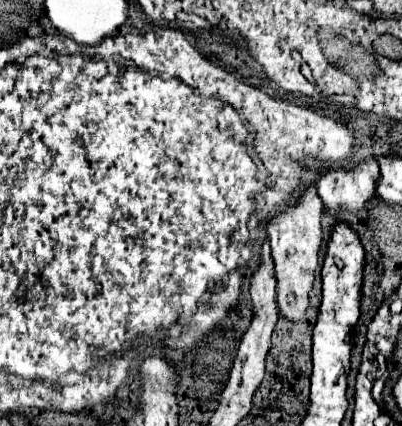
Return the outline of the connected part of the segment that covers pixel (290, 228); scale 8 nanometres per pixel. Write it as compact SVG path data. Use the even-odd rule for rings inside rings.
M309 184L307 190L297 200L297 204L293 204L287 212L269 218L265 224L271 240L271 252L275 260L275 272L277 272L279 310L291 322L303 320L303 314L307 312L307 306L309 306L309 290L313 288L317 254L321 246L321 212L323 212L323 202L315 186Z

